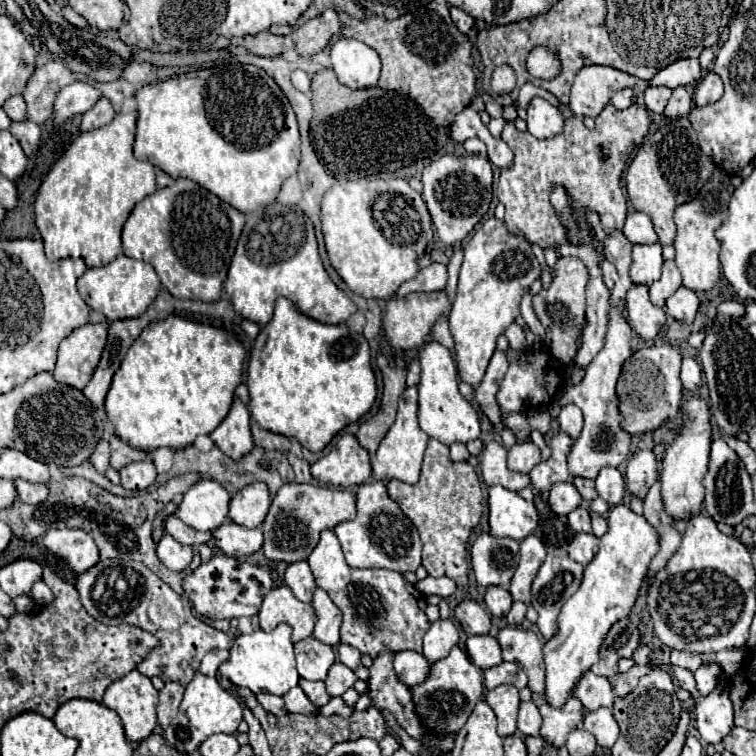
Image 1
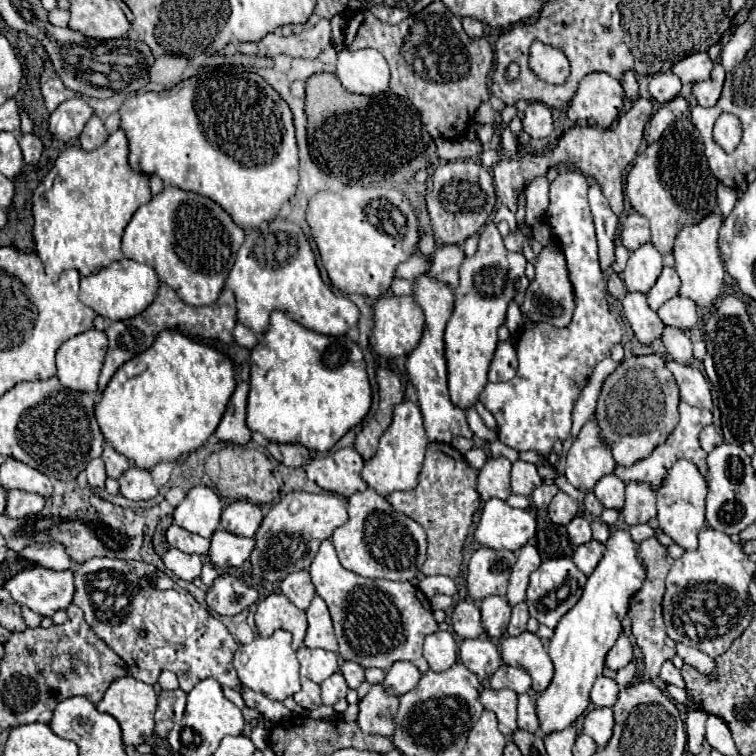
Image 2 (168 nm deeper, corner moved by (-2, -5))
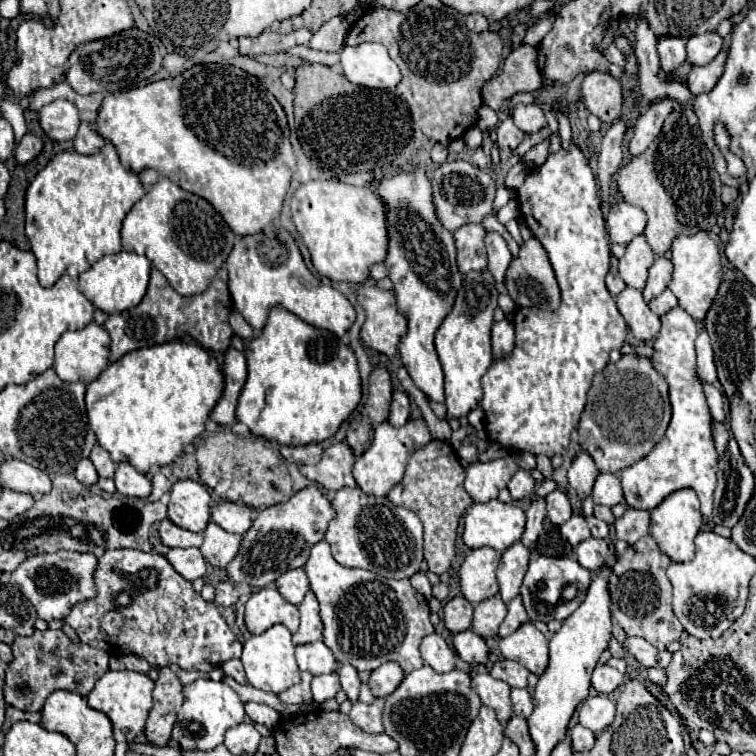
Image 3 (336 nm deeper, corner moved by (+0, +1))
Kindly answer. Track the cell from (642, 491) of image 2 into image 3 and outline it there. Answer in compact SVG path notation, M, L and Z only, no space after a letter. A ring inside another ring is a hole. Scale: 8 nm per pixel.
M627 506L625 514L615 520L617 538L629 544L637 542L641 536L649 534L649 510L637 510Z

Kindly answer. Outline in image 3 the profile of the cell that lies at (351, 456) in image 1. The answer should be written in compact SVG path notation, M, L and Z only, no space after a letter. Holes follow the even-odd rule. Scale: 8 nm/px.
M333 444L323 450L323 456L317 464L313 466L301 466L301 472L321 484L325 490L341 490L343 486L355 486L353 478L353 464L355 464L355 454L349 448L349 444Z

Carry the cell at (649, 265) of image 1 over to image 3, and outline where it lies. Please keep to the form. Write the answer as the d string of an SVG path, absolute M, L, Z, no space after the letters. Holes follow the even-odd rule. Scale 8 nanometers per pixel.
M643 234L635 236L627 244L625 256L619 260L619 274L625 280L625 284L633 286L637 290L643 290L645 282L647 282L647 272L653 266L655 258L657 258L657 254L651 250L645 236Z

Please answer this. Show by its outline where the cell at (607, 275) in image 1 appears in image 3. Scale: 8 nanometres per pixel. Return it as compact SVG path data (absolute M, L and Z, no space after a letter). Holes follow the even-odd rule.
M609 272L609 274L607 274L607 290L609 290L609 294L611 294L611 296L617 296L623 288L625 288L625 282L623 282L617 274Z

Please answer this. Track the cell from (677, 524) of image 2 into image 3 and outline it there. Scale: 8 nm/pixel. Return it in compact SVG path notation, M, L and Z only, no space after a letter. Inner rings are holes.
M681 488L671 492L659 506L651 510L651 536L657 540L661 552L665 552L675 562L685 562L693 558L695 544L693 538L703 526L701 510L699 510L699 498L693 488Z

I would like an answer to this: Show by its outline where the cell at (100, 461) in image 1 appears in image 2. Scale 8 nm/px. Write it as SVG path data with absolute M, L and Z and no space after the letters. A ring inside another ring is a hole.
M101 458L91 460L91 462L87 464L85 472L87 472L89 486L93 486L93 488L103 488L103 486L105 486L107 474L105 474L105 466L103 466L103 460L101 460Z

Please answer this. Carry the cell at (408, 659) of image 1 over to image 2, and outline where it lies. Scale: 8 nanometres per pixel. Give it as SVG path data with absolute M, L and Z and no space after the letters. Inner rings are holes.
M395 662L395 666L391 666L385 674L383 688L391 696L403 696L417 686L419 678L421 672L415 666L411 666L411 662Z

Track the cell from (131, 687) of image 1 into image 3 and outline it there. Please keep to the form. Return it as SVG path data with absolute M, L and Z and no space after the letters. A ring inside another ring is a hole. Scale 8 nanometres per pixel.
M109 670L103 678L97 680L95 688L87 698L91 708L105 712L109 716L117 742L123 742L123 740L133 742L145 730L145 722L153 706L151 692L153 692L153 680L147 674L139 674L131 670L119 670L119 672Z

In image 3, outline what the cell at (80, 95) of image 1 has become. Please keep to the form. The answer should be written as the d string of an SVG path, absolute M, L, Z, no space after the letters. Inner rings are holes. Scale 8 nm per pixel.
M55 100L39 110L39 124L51 140L71 140L79 128L79 110L69 100Z

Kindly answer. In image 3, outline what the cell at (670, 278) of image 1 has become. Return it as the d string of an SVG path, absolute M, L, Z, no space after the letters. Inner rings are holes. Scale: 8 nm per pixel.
M659 256L655 264L649 268L649 280L647 286L643 288L643 298L651 302L655 296L659 296L669 286L671 274L673 274L673 264L667 258Z

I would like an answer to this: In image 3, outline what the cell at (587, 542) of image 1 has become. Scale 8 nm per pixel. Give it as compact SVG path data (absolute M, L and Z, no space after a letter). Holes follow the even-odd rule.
M587 538L575 548L575 558L583 568L597 572L601 566L605 566L609 562L611 550L609 550L609 544L605 540Z

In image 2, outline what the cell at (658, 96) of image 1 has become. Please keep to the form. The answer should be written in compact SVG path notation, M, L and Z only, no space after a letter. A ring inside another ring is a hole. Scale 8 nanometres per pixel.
M671 70L653 74L649 78L649 92L659 104L673 100L679 94L679 90L681 90L681 80Z

